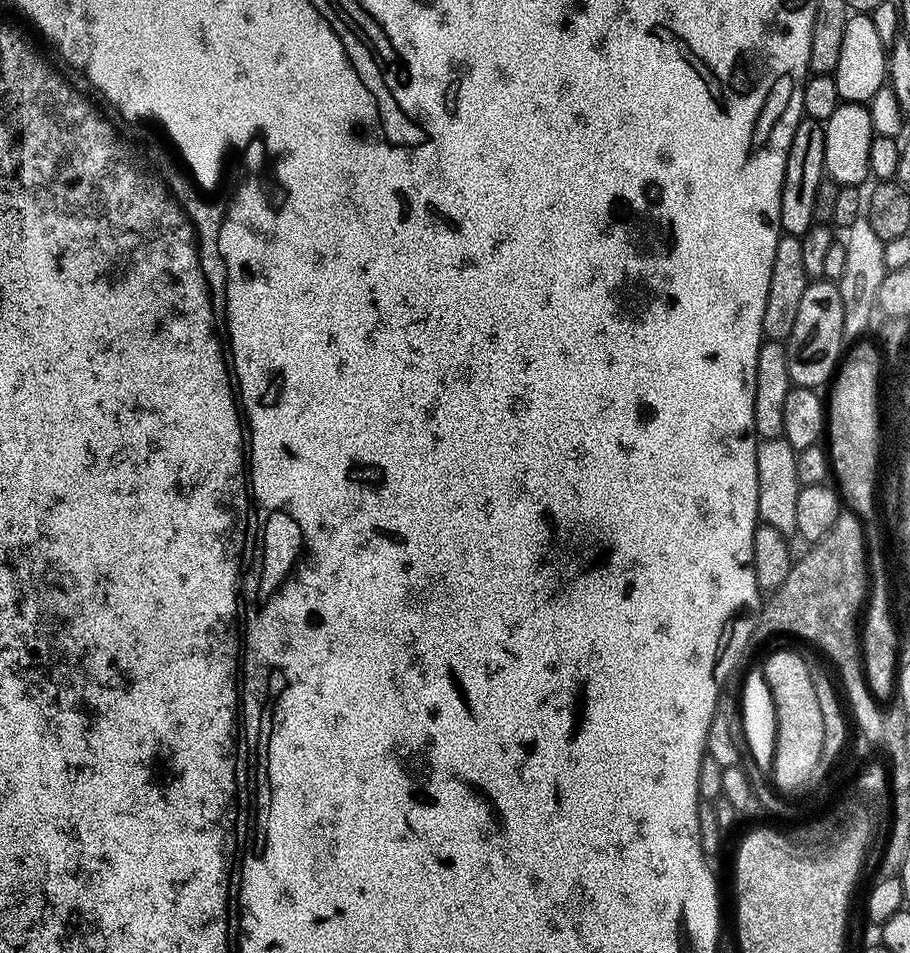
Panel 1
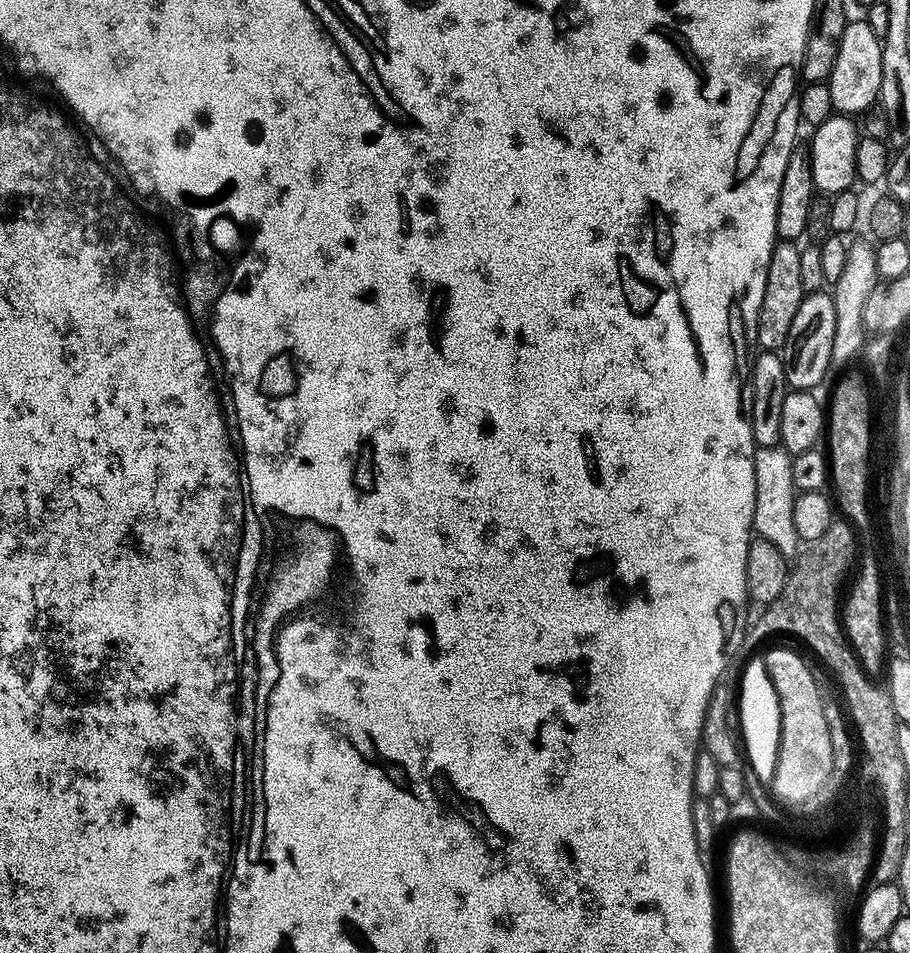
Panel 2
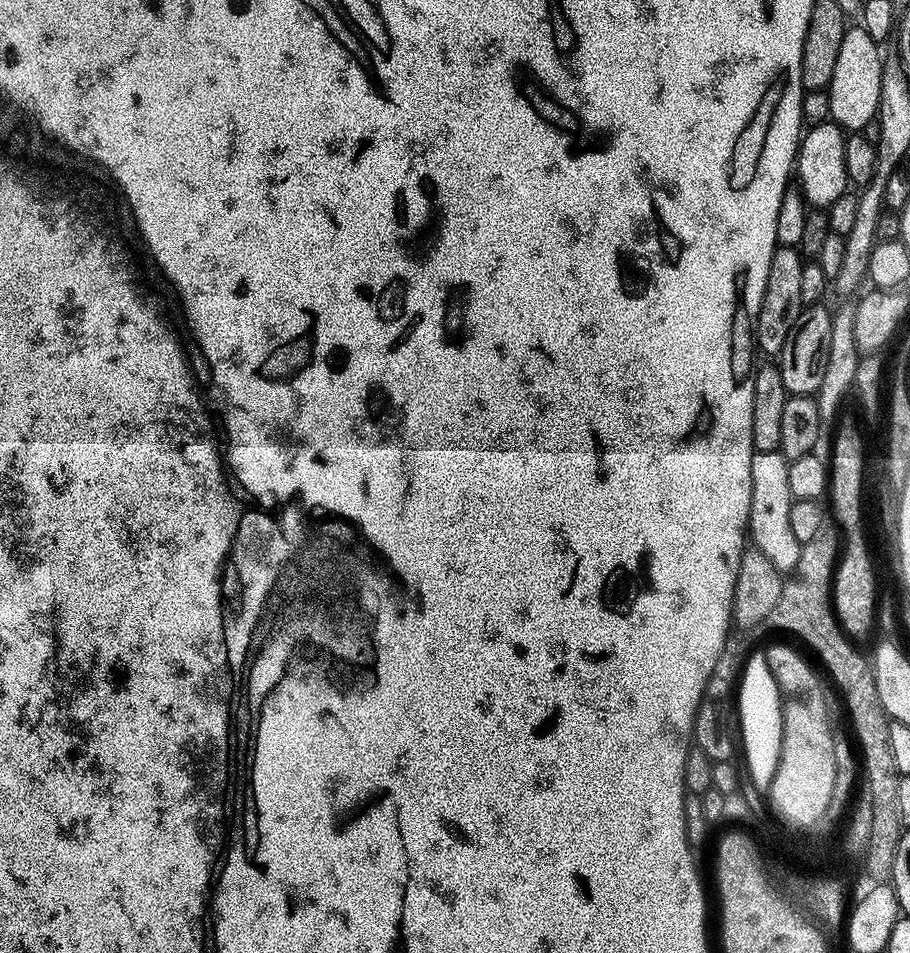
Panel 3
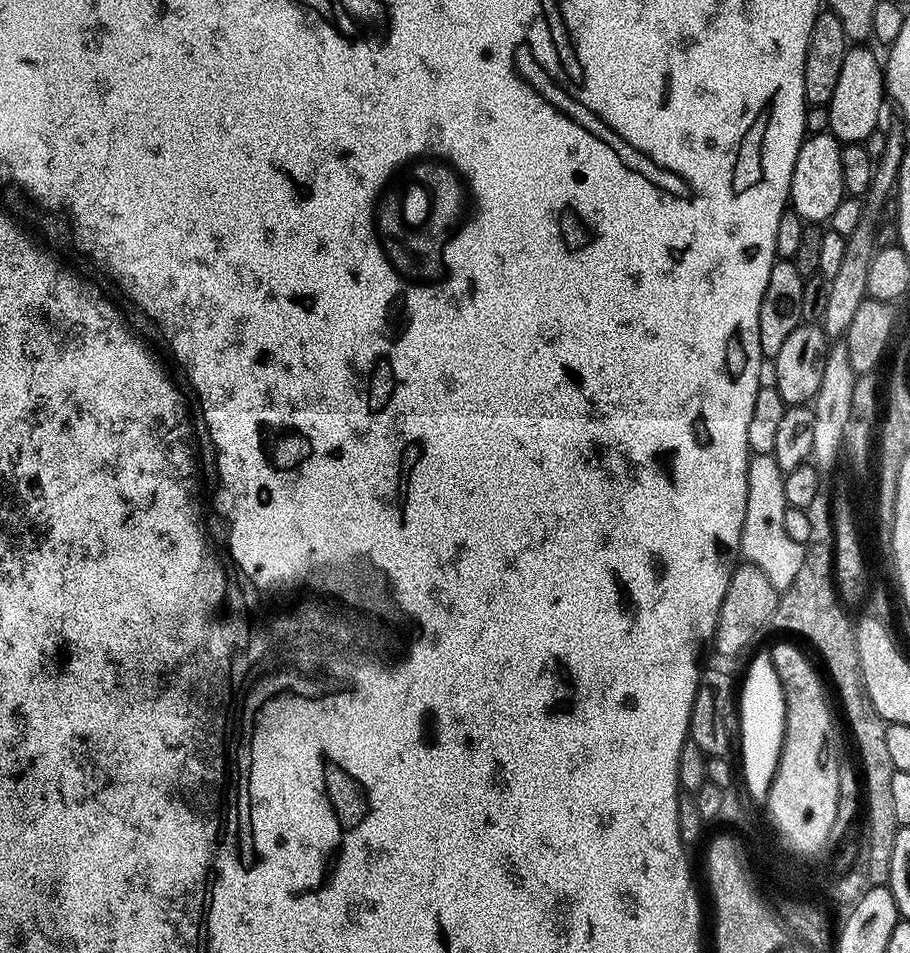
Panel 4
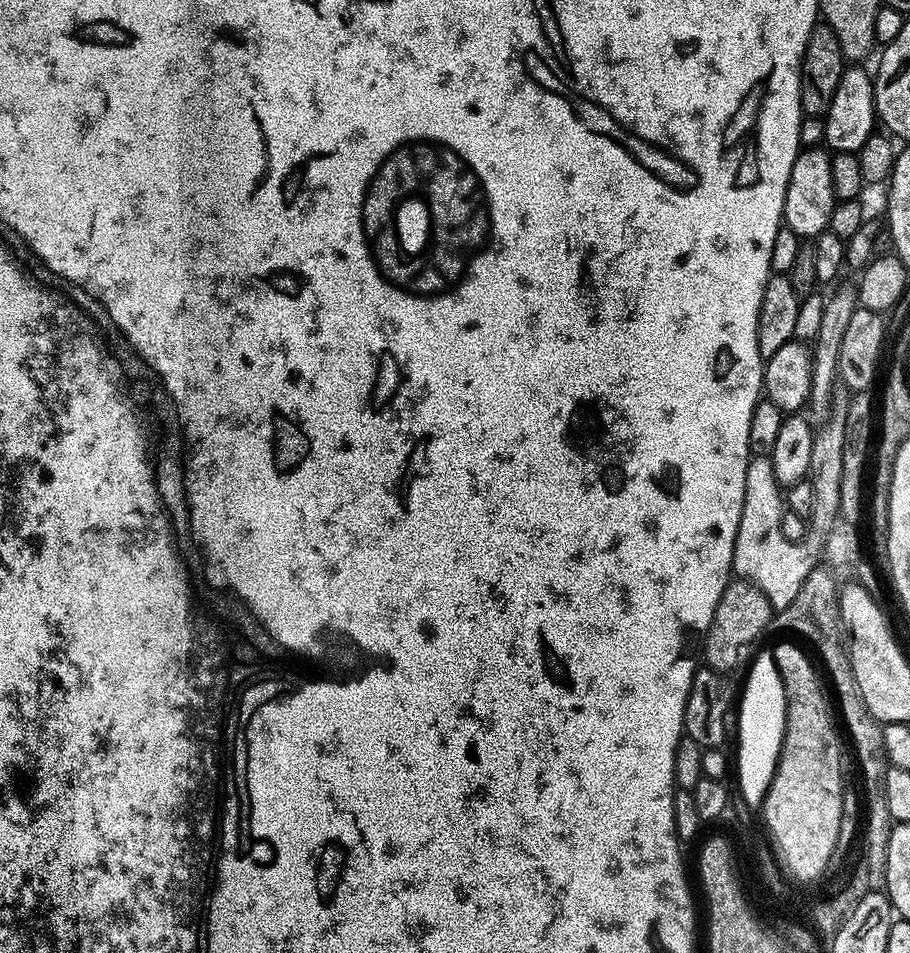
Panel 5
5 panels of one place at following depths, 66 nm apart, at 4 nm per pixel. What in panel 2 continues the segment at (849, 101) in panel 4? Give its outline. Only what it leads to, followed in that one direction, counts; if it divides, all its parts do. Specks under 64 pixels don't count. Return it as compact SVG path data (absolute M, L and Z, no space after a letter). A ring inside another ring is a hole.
M864 18L849 19L846 30L842 30L838 58L834 62L834 70L826 81L833 109L837 113L856 118L867 113L877 103L882 86L881 39L878 34L874 34L874 30L870 30L868 21Z

